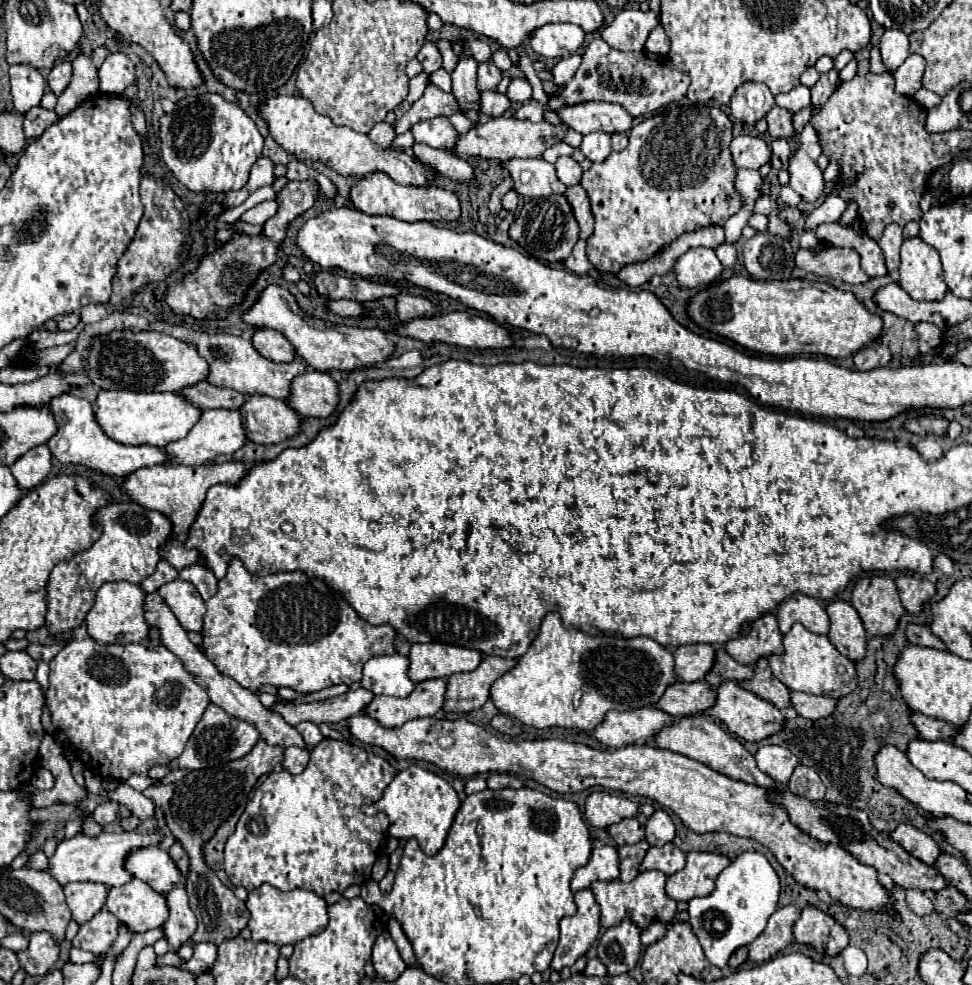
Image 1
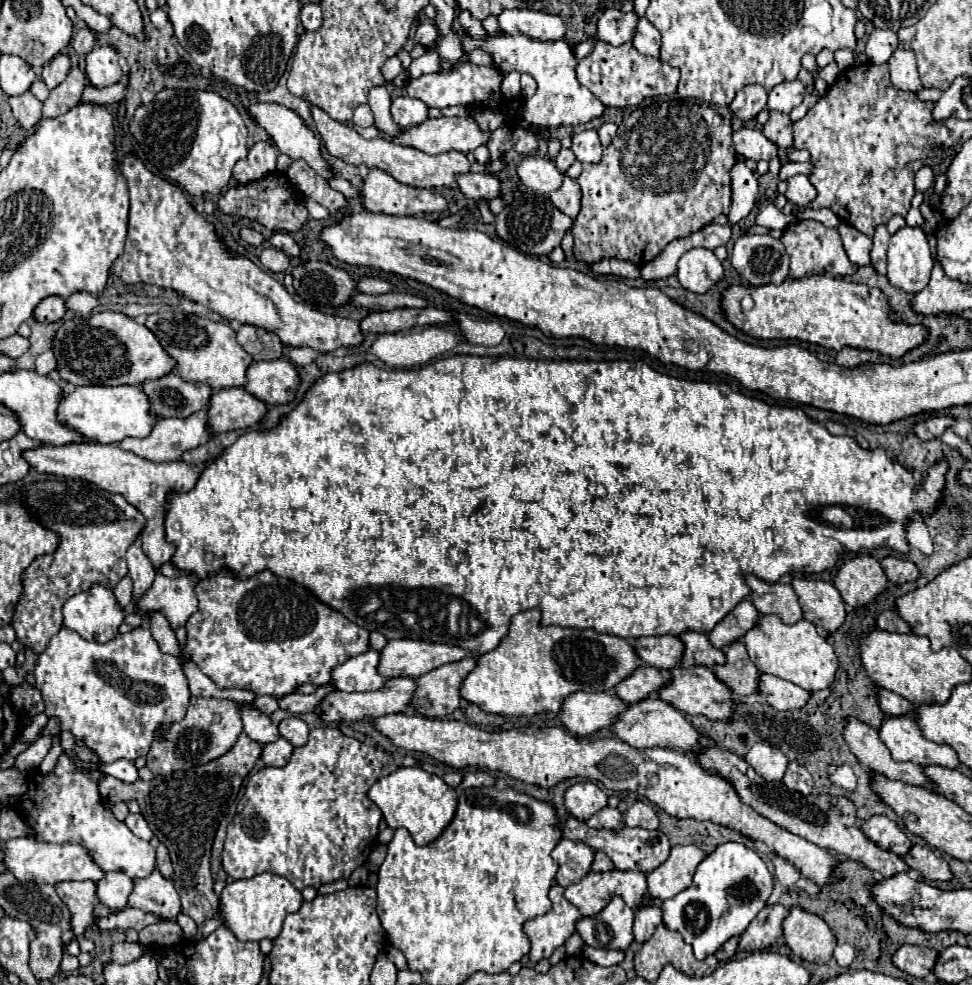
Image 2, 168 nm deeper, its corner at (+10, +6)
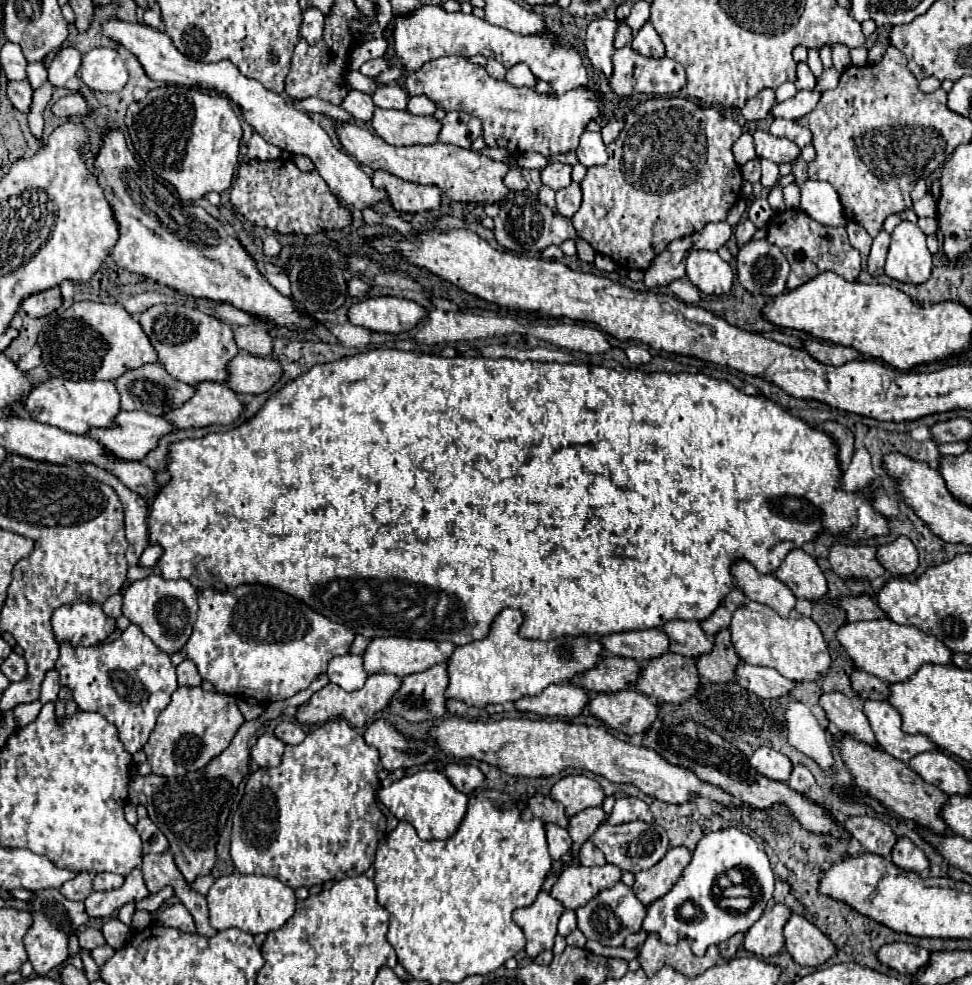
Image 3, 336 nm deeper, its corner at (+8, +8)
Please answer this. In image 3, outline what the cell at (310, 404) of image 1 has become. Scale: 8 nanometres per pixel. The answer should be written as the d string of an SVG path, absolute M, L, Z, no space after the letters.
M238 352L226 364L226 372L226 386L240 394L262 394L270 390L282 376L280 362L246 352Z

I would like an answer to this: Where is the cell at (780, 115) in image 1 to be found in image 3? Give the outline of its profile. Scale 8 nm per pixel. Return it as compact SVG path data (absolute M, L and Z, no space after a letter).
M776 118L770 126L770 134L774 136L782 136L782 138L788 138L792 142L796 142L800 148L808 146L812 142L812 132L792 120L784 120L784 118Z

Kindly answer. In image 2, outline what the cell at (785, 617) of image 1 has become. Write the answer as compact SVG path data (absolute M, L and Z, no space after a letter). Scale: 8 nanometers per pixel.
M746 576L746 582L752 588L750 600L760 614L776 614L786 624L796 624L804 618L792 584L786 582L768 584L756 576Z

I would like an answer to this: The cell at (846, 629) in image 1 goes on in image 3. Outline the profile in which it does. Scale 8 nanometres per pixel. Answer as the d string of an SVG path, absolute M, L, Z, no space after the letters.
M802 548L788 552L774 576L784 582L796 598L818 600L826 594L826 578L822 570L818 568L816 560Z

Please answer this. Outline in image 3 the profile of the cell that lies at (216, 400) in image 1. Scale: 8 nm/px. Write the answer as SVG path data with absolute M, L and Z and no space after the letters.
M160 362L144 364L136 370L128 370L122 376L118 376L114 384L116 384L116 390L120 392L122 410L144 410L144 412L156 414L156 416L162 416L166 410L172 410L174 406L182 406L182 402L186 402L186 398L190 398L190 394L194 394L192 386L172 378Z

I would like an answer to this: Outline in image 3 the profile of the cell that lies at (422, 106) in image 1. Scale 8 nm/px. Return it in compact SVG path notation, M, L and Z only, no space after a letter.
M462 56L426 62L418 72L406 76L406 90L410 96L428 96L436 108L444 112L456 110L480 118L486 146L498 146L520 154L538 152L546 158L576 150L588 122L596 120L604 106L600 94L586 86L568 90L560 96L538 94L532 88L516 88L506 80L494 80L482 66Z

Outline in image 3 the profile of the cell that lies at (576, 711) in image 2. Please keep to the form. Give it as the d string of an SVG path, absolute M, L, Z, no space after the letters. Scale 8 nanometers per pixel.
M550 684L540 696L524 696L514 702L518 712L534 712L540 716L574 718L586 708L588 692L576 684Z

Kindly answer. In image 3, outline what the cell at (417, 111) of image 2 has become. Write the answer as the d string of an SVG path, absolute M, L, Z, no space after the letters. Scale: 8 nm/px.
M380 84L374 94L372 100L378 108L394 108L394 110L406 110L408 104L408 94L404 88L400 88L398 84L390 86L390 84Z

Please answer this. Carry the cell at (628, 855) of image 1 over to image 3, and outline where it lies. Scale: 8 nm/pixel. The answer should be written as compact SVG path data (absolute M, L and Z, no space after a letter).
M584 842L576 858L582 866L602 866L602 864L606 864L604 854L592 842Z

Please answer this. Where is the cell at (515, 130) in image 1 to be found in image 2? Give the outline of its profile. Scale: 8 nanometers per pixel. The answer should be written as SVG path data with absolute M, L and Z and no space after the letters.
M472 116L462 118L430 118L416 128L402 128L402 134L394 142L402 146L418 148L426 154L442 154L448 150L472 152L478 146L486 146L492 130L484 130Z

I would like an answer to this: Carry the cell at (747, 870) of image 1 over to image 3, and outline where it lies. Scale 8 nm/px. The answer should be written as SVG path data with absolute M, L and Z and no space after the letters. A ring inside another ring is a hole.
M734 826L704 834L678 882L666 896L648 906L648 914L640 930L630 934L624 946L640 948L648 934L658 934L664 944L676 944L680 938L684 938L690 942L690 948L696 956L704 956L710 944L720 944L732 938L736 932L746 932L762 916L772 892L774 876L768 856L750 834ZM736 898L750 898L750 906L746 910L734 910L730 904L726 904L726 900ZM686 904L694 908L692 916L688 918L684 914Z

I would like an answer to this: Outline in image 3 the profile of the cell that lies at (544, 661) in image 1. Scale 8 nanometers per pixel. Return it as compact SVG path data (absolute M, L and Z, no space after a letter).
M504 608L490 624L490 632L482 640L456 646L448 660L448 686L444 696L466 702L468 706L484 708L488 704L504 704L522 696L536 696L550 684L570 682L576 672L584 672L602 660L598 640L586 636L556 638L556 640L526 640L518 636L522 612Z

